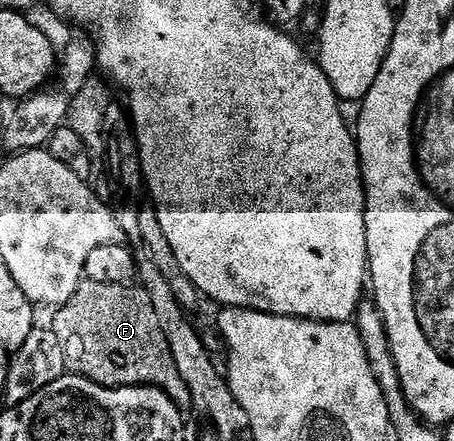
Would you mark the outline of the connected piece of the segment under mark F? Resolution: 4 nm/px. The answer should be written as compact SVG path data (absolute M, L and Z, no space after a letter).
M81 281L75 296L71 296L71 300L67 300L67 304L54 313L57 315L51 322L51 329L55 332L55 336L59 336L59 344L63 344L66 371L80 374L83 378L90 378L100 386L154 386L156 382L168 380L179 393L176 399L178 408L182 412L187 412L191 408L191 392L186 375L181 375L184 374L182 367L177 366L171 356L163 324L159 324L155 304L151 304L151 294L148 289L138 286Z

